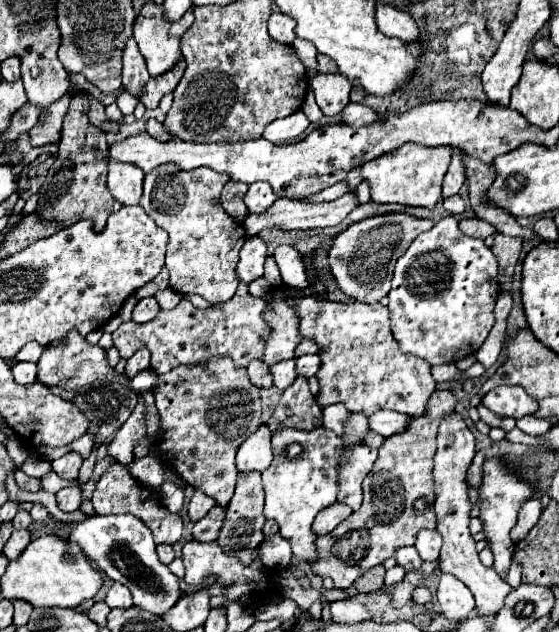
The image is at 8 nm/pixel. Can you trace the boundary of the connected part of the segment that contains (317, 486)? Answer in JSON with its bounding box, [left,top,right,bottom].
[263,428,343,562]

